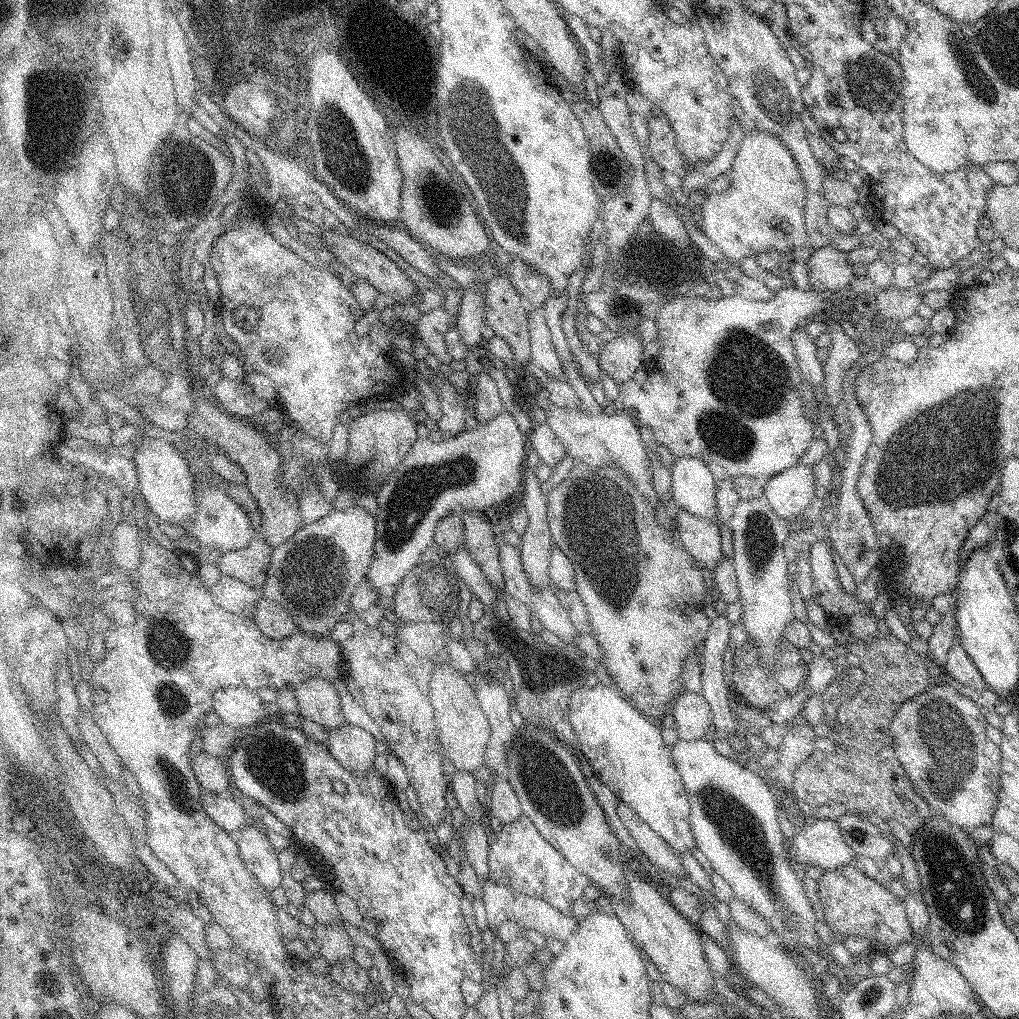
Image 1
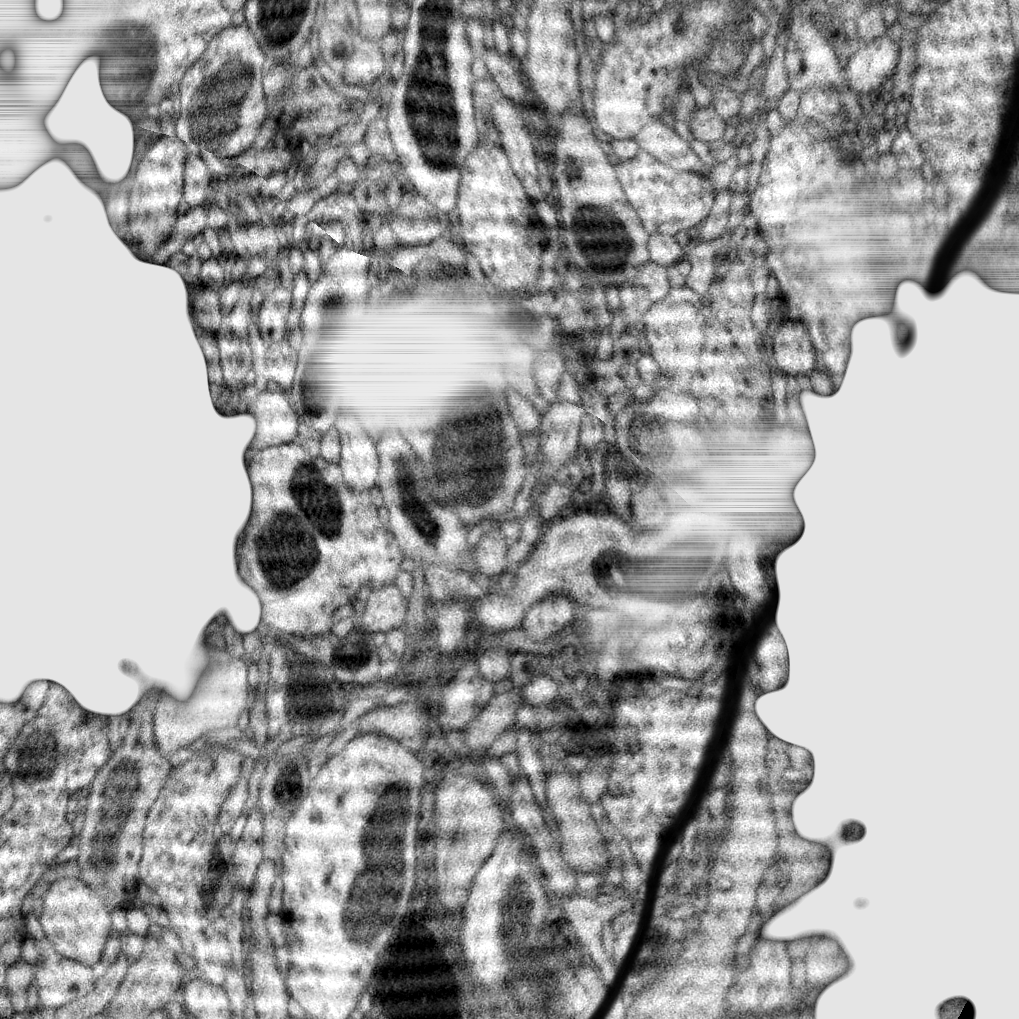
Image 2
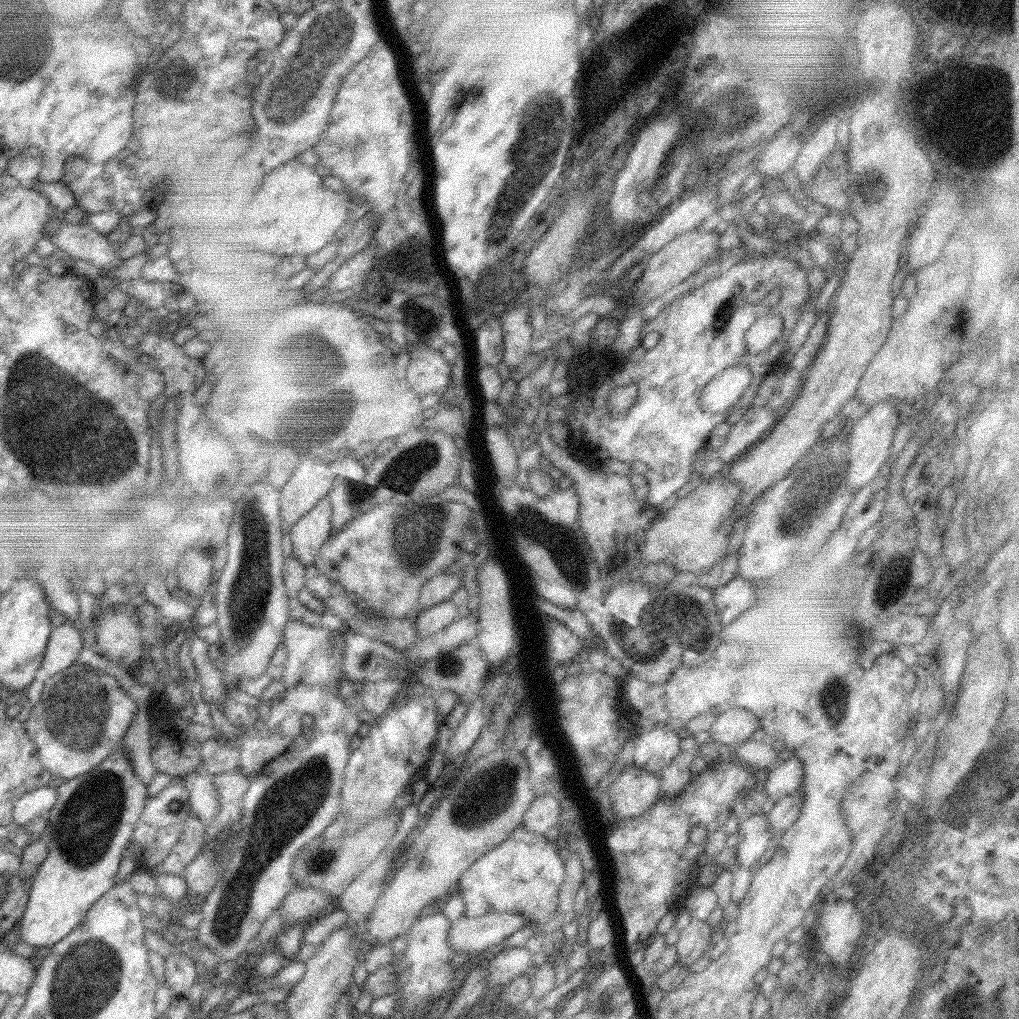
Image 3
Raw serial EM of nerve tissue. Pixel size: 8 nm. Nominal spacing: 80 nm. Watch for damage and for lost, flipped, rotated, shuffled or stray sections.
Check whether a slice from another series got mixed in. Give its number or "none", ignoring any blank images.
none

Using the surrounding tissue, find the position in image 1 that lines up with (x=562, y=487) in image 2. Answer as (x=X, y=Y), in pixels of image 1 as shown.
(x=520, y=525)

